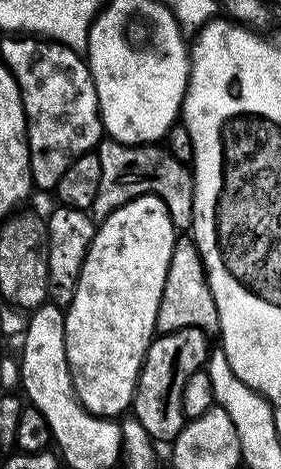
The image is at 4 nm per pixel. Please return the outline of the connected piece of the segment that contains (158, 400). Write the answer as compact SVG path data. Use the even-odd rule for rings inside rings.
M186 327L180 331L168 331L152 339L143 358L143 368L135 385L135 396L131 399L133 417L149 433L152 441L170 444L178 437L185 422L181 399L185 381L197 369L195 355L206 356L209 351L208 336L201 329Z

